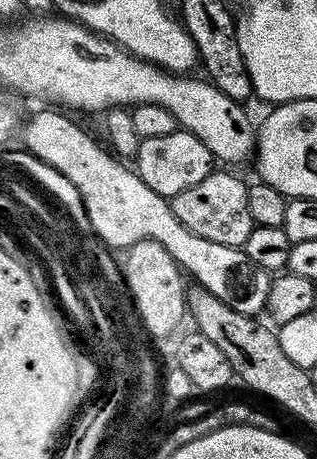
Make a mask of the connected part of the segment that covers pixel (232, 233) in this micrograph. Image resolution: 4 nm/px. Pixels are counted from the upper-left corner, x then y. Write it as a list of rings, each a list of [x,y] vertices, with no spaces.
[[[224,168],[213,169],[206,180],[191,185],[184,192],[178,192],[170,200],[174,216],[194,236],[202,236],[202,240],[214,240],[214,244],[244,247],[246,236],[250,236],[254,225],[250,216],[250,208],[246,201],[249,183],[243,182],[236,174],[227,174]]]

